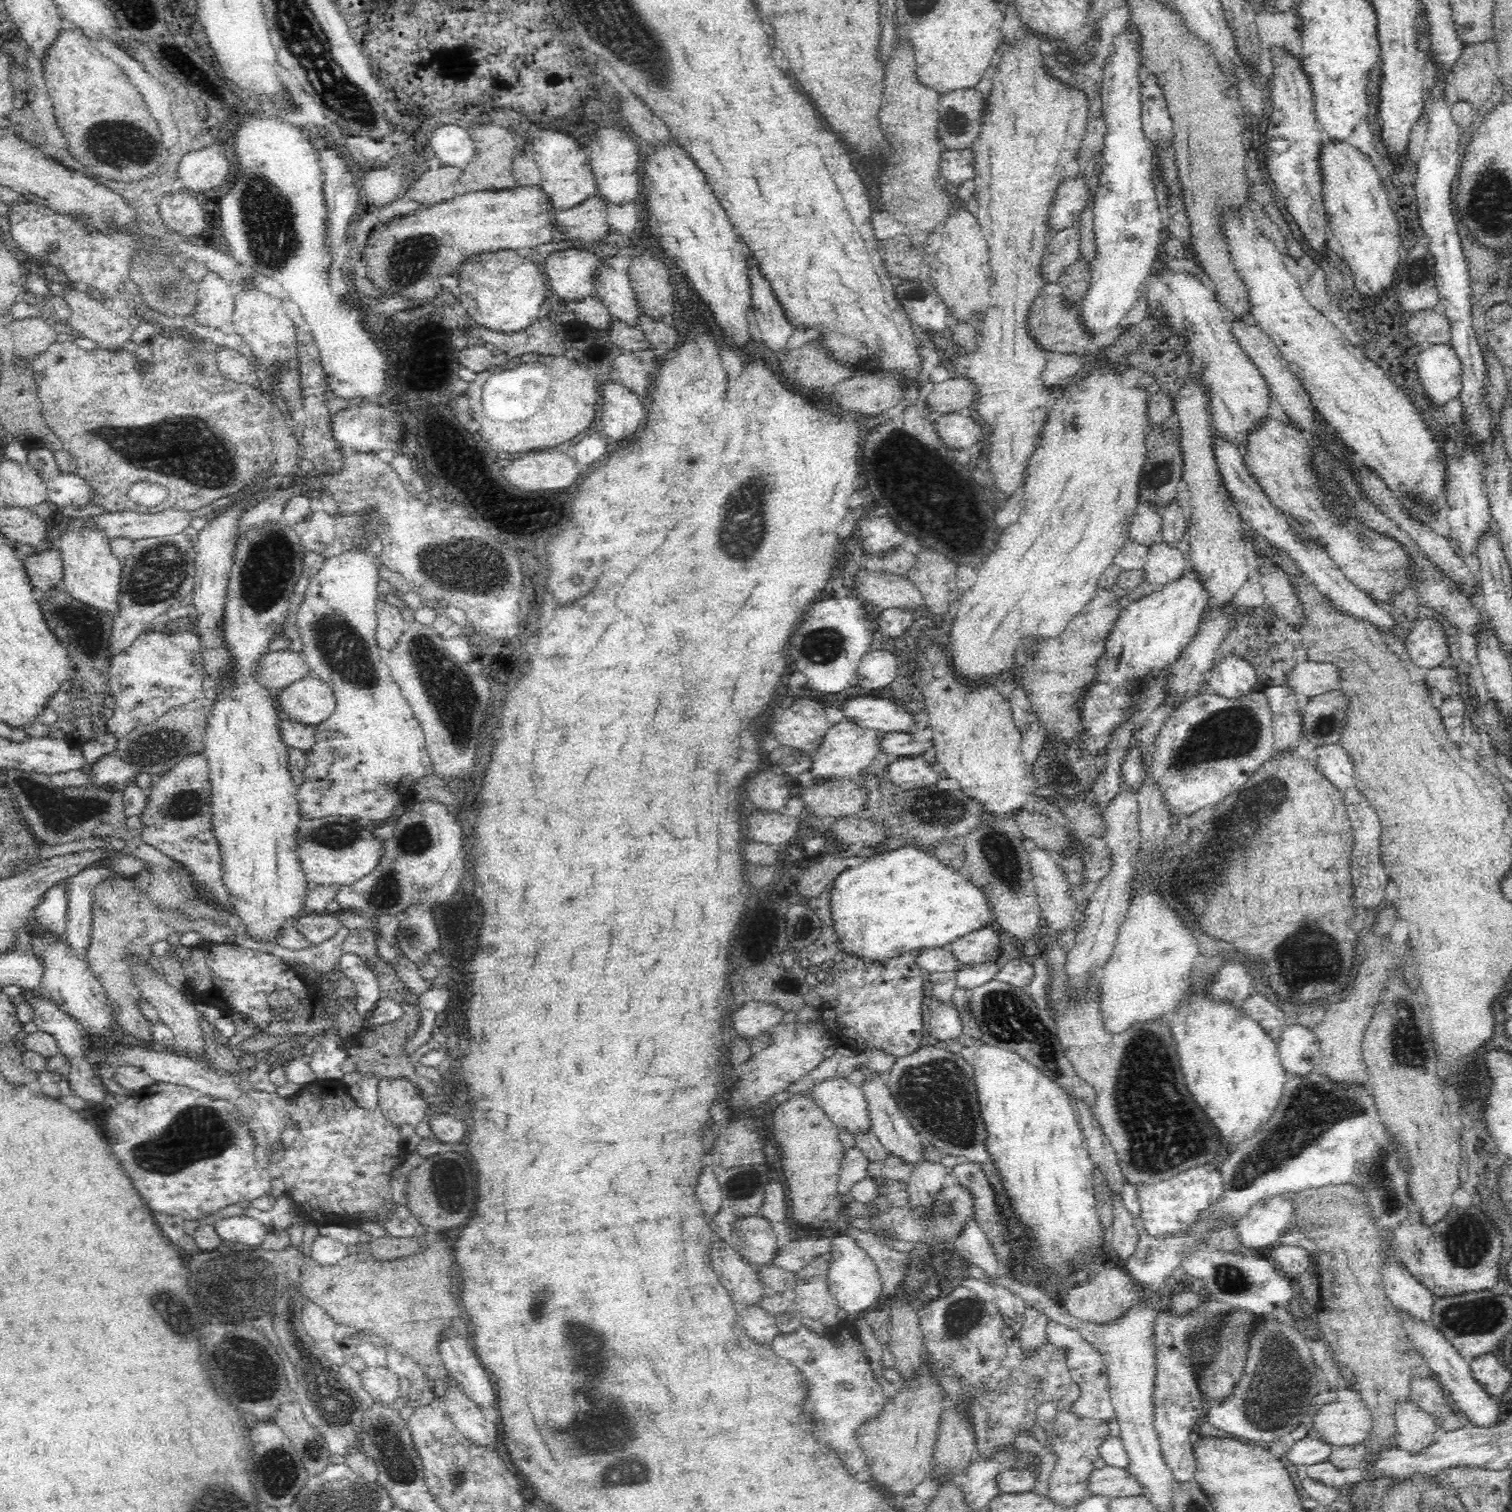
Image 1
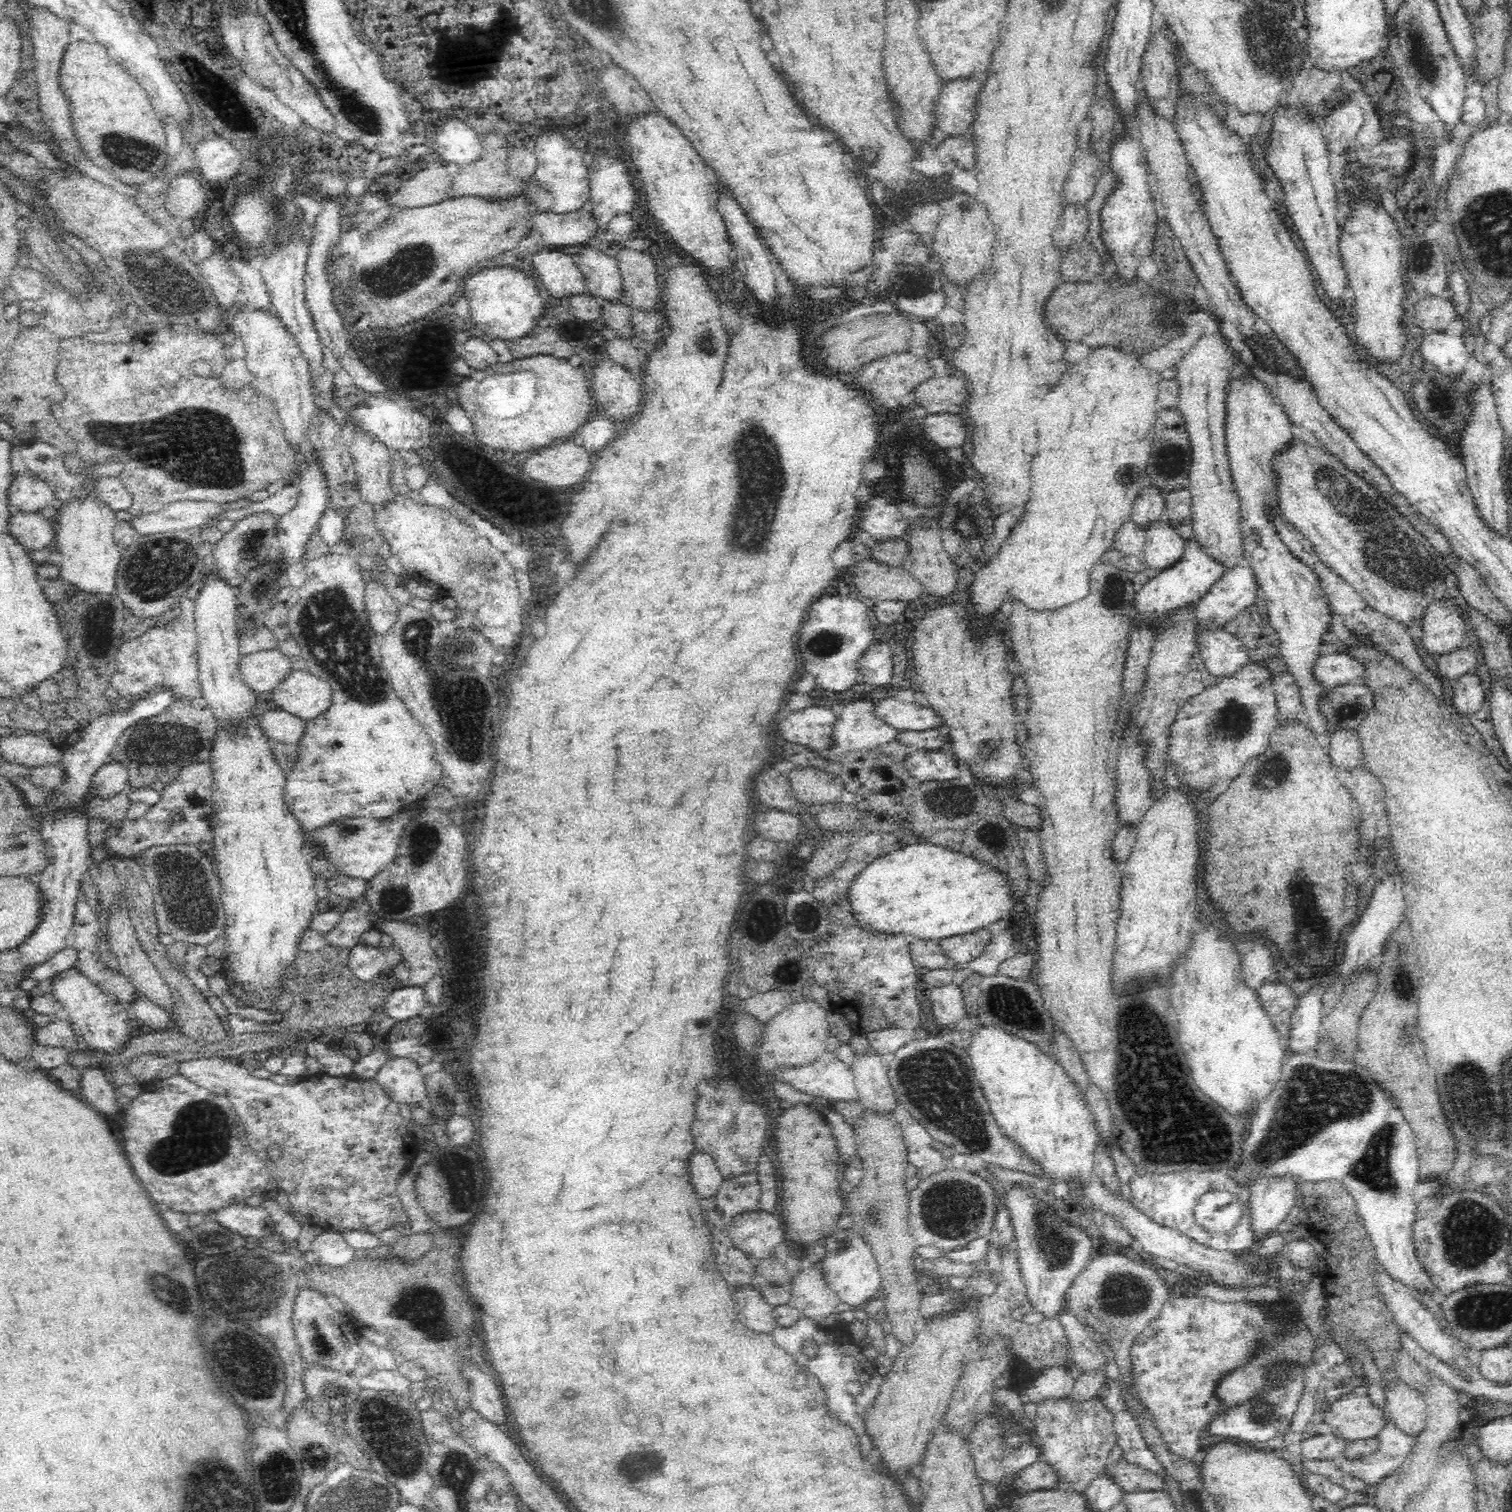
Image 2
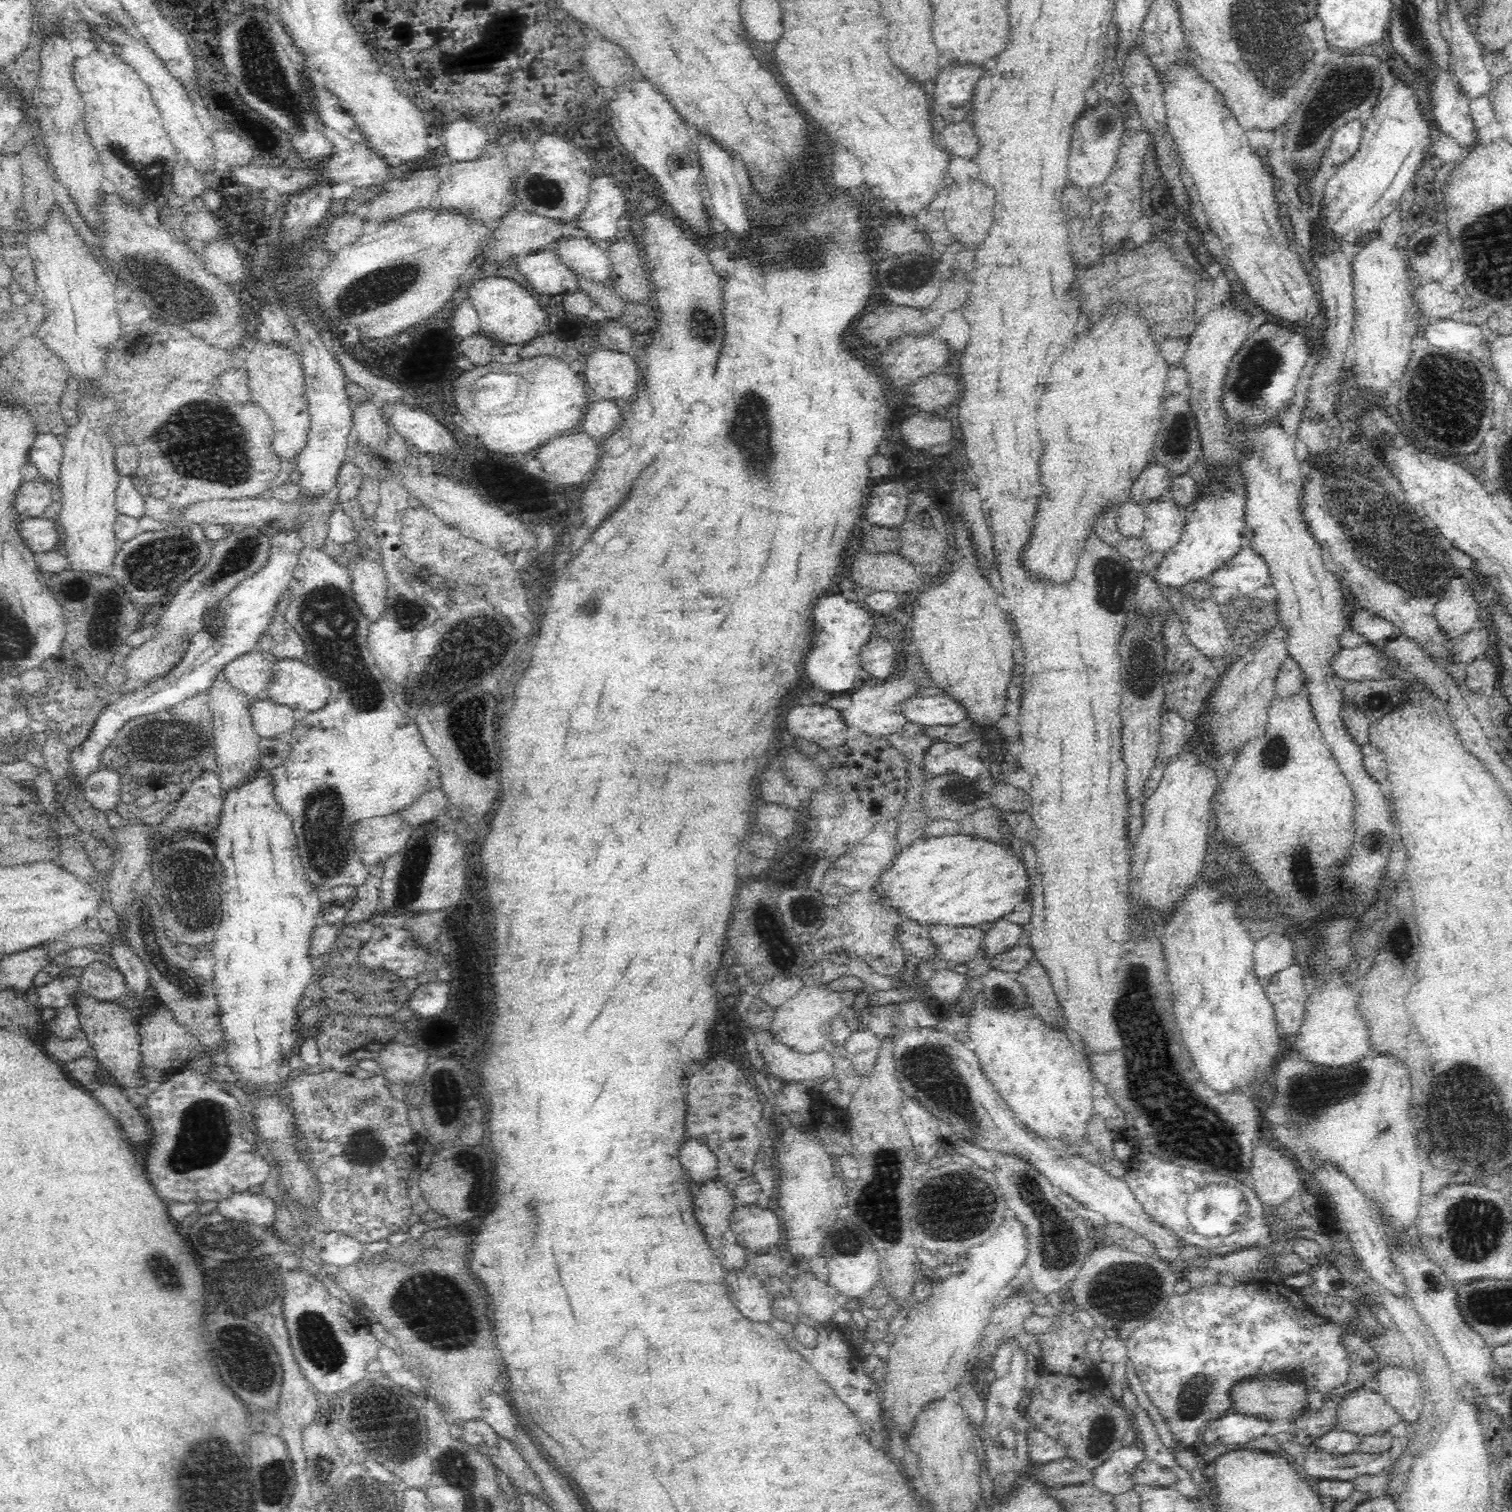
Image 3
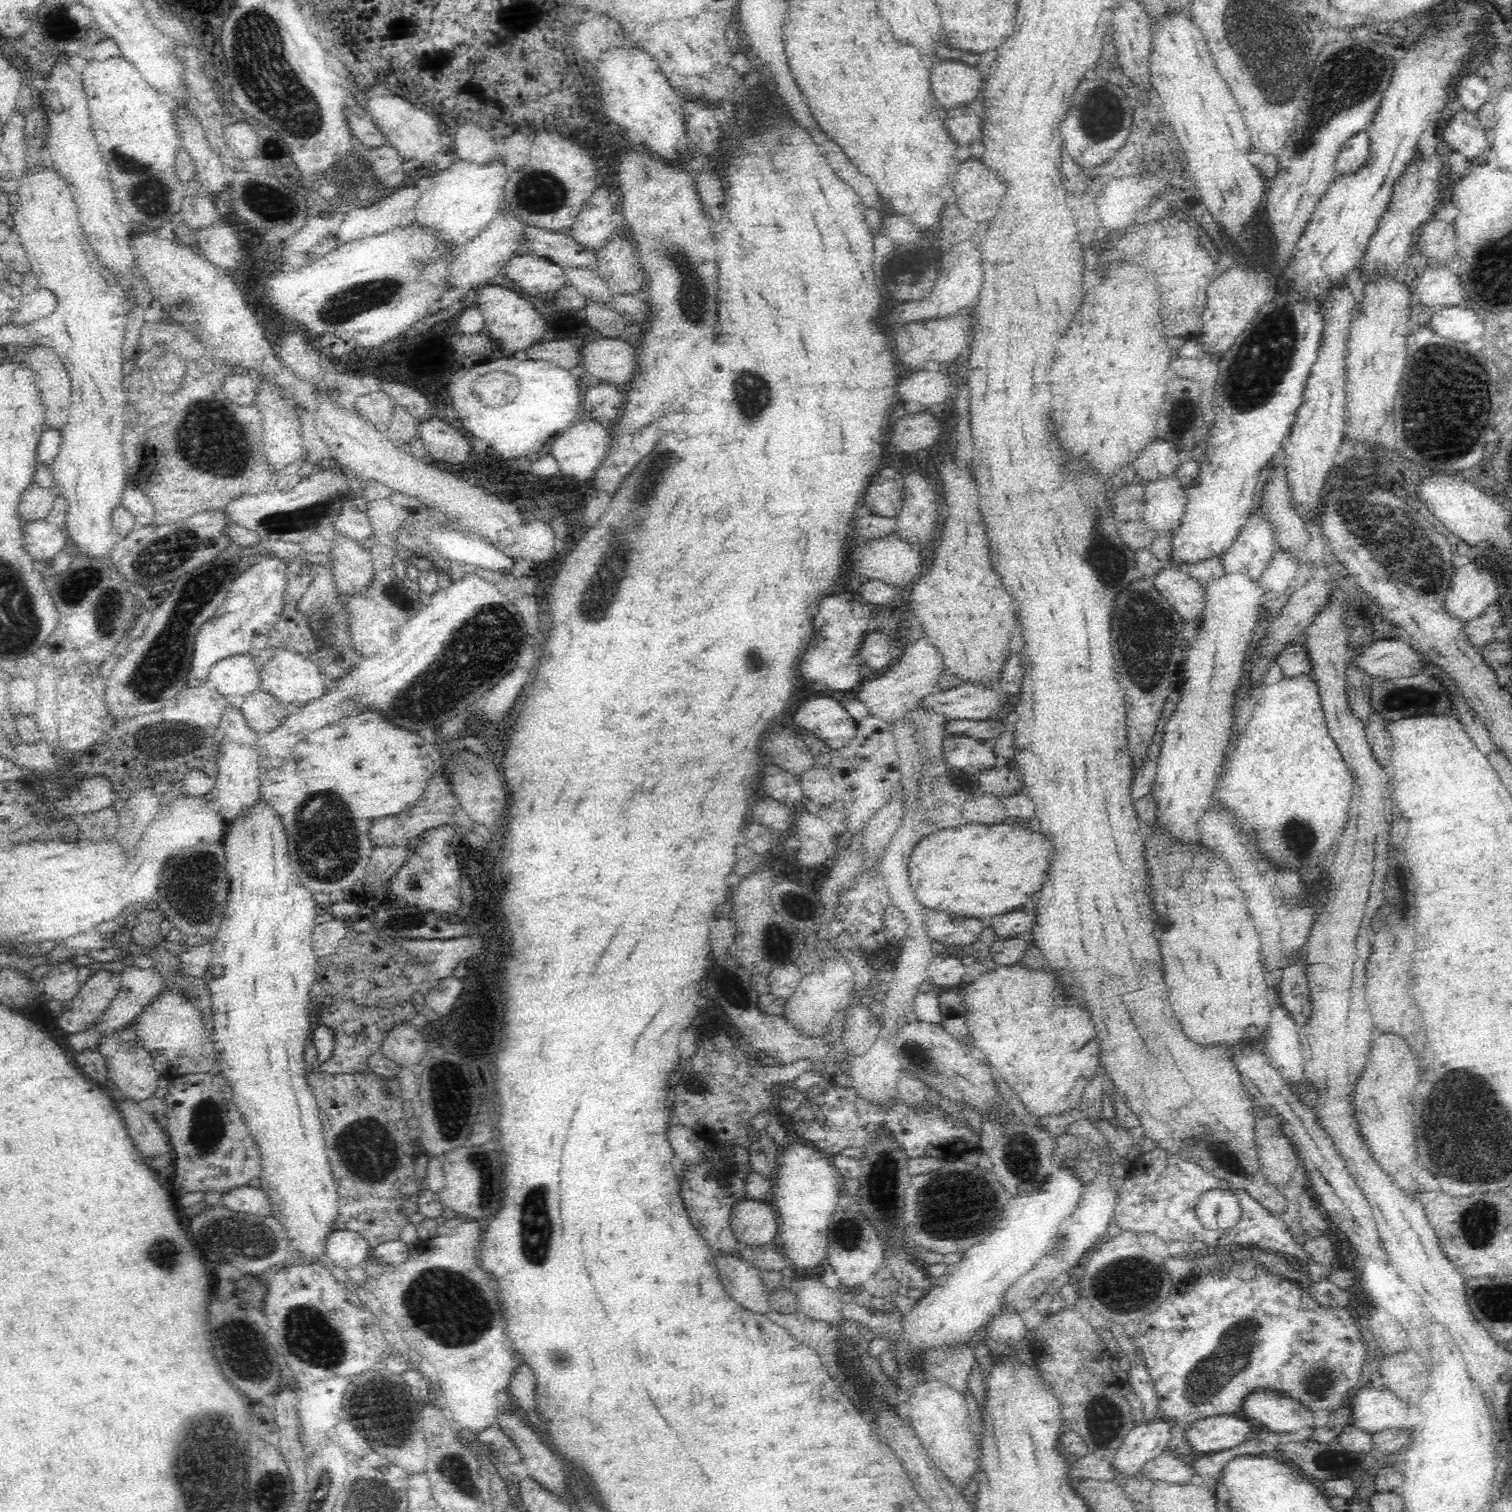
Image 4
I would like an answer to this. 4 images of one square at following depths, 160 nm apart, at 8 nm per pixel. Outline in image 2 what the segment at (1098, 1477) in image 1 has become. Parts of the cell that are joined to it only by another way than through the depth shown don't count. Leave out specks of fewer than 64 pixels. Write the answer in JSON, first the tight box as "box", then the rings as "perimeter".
{"box":[1105,1458,1167,1492],"perimeter":[[[1124,1458],[1116,1464],[1106,1466],[1105,1472],[1106,1475],[1114,1477],[1115,1482],[1120,1484],[1125,1492],[1138,1492],[1138,1490],[1150,1492],[1167,1488],[1165,1478],[1162,1478],[1160,1474],[1155,1474],[1152,1469],[1130,1464]]]}

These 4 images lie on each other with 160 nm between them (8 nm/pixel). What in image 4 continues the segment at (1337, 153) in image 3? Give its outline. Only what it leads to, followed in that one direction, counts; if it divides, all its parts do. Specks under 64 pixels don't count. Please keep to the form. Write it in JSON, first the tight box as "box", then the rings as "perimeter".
{"box":[1336,131,1370,177],"perimeter":[[[1367,131],[1360,132],[1342,146],[1336,160],[1337,177],[1350,177],[1356,174],[1370,156],[1370,135]]]}

